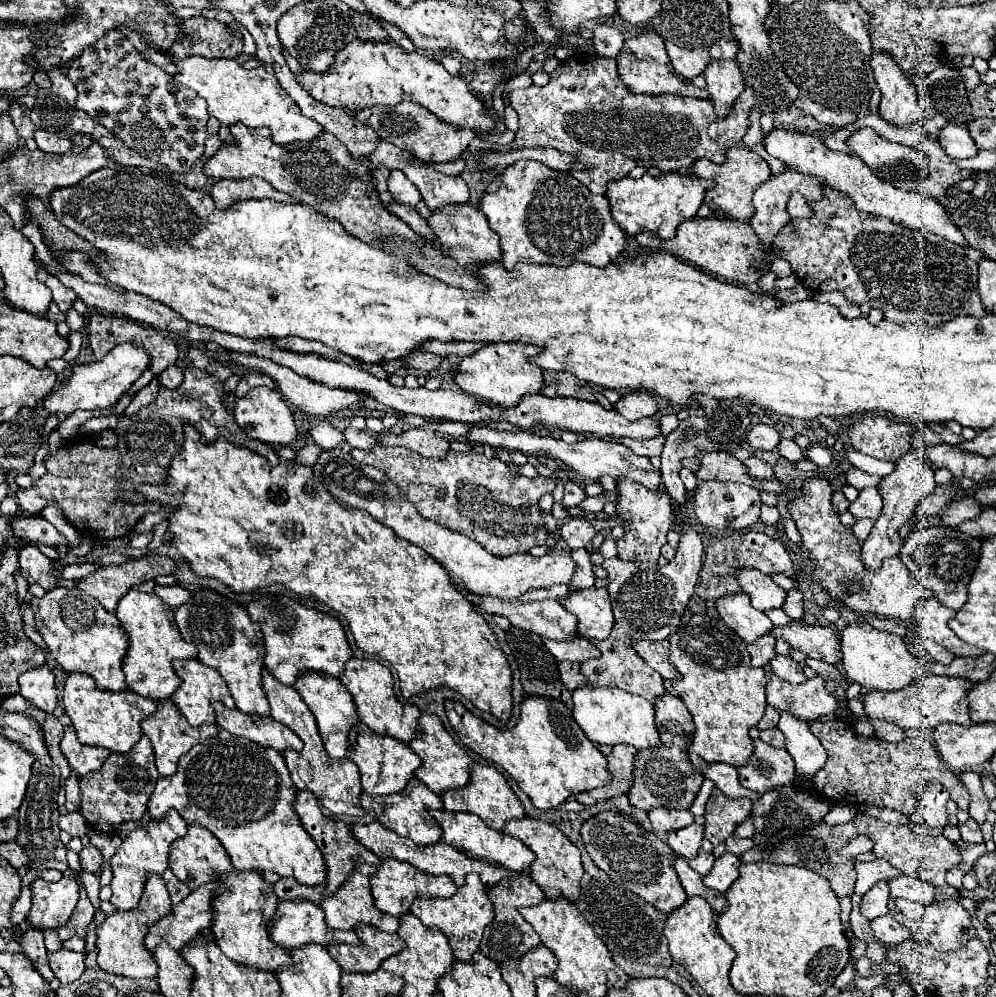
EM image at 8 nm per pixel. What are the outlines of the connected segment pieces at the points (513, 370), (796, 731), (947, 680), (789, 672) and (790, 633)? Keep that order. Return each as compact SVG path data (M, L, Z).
M491 343L485 345L481 351L463 357L459 369L455 373L457 385L469 393L479 397L489 405L501 407L515 407L523 395L535 395L543 389L543 371L529 357L541 351L539 345L525 345L525 343Z
M783 713L779 719L777 729L785 735L787 743L785 749L795 761L797 775L811 779L823 765L825 765L825 749L821 747L819 739L809 731L807 721L799 721L791 713Z
M923 675L919 681L911 683L905 691L883 693L883 691L867 691L863 693L863 711L867 717L877 717L895 723L903 731L907 729L935 729L941 723L959 723L969 727L969 705L967 705L967 691L973 683L955 677L937 677L937 675Z
M775 655L775 657L771 659L771 663L769 663L769 665L771 665L773 673L775 673L777 677L785 679L787 683L801 685L801 683L805 683L805 681L807 681L807 677L805 677L805 673L803 673L803 665L801 665L801 663L797 663L797 661L793 661L791 657Z
M791 621L787 627L777 627L771 631L777 639L783 637L793 649L803 651L811 659L821 659L831 665L841 663L841 641L831 627L809 627L799 621Z

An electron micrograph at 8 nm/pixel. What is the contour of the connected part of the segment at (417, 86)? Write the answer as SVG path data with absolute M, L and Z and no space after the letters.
M353 41L349 43L343 51L337 53L337 63L333 65L333 71L329 71L327 75L315 73L315 71L303 71L301 75L297 75L297 83L319 103L331 105L331 107L339 107L339 109L349 109L349 111L357 111L363 107L371 107L371 105L397 105L401 101L413 101L423 105L425 109L429 109L437 119L455 125L459 129L471 129L471 131L493 131L495 129L495 119L491 115L491 111L485 107L485 103L481 99L477 99L473 95L473 91L469 89L469 85L465 83L465 79L461 75L451 75L445 71L445 67L433 59L429 59L427 55L421 55L417 51L405 51L401 49L397 43L393 41Z

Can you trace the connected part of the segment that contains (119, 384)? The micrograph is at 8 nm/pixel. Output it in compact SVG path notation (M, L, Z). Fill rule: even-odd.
M117 345L113 347L103 361L77 365L71 375L71 383L65 383L55 393L55 413L73 413L77 409L105 409L111 407L119 397L141 377L149 367L149 353L135 345Z

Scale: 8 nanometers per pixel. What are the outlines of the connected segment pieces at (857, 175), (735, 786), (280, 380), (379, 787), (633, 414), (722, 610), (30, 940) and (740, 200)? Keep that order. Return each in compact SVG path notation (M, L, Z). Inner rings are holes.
M775 129L769 135L765 135L765 149L769 155L773 155L775 159L781 159L791 169L795 169L799 173L813 175L815 179L821 179L821 183L827 183L827 185L835 187L837 191L849 195L859 211L865 211L871 215L881 215L881 217L891 219L893 223L913 227L913 229L923 229L923 231L941 235L941 237L949 239L951 243L967 247L963 233L957 229L957 225L953 223L953 219L949 217L949 213L937 199L921 195L921 193L905 193L901 189L891 187L891 183L885 183L877 175L873 175L871 169L855 155L841 155L837 151L831 151L821 139L817 139L813 135L791 133L785 129Z
M689 755L691 763L705 775L705 779L711 779L725 795L729 795L729 799L739 799L739 797L749 797L753 803L759 799L757 793L741 787L739 783L739 775L737 769L733 765L725 765L725 763L707 763L697 755Z
M231 353L231 359L237 363L237 365L243 365L243 367L251 367L251 369L257 369L261 373L267 373L277 389L285 395L285 399L295 405L301 413L307 413L307 415L313 415L317 419L323 419L323 417L329 417L333 415L335 411L341 411L341 409L359 409L361 407L361 399L365 399L363 395L353 395L353 391L337 391L337 389L329 389L321 383L313 383L311 379L301 379L301 375L293 375L293 371L289 371L289 367L281 367L269 359L257 359L255 355L237 355L237 353Z
M357 723L351 729L351 745L349 745L347 757L357 765L359 773L361 773L363 791L373 797L403 791L407 781L413 777L415 769L421 765L421 759L405 743L401 743L389 735L379 735L363 723Z
M637 389L637 391L627 391L623 393L623 397L613 405L621 415L625 415L625 419L641 419L641 417L649 417L657 413L657 397L645 389Z
M745 593L741 595L727 595L725 599L717 601L717 611L725 625L733 629L745 643L757 641L761 635L769 633L773 629L773 623L769 617L749 603L749 597Z
M27 929L23 939L21 939L21 947L25 957L33 963L35 971L45 979L45 981L53 981L53 971L47 963L47 949L43 945L43 931L33 931Z
M731 147L727 151L727 161L717 165L709 159L697 159L687 175L693 175L693 177L701 177L701 179L711 179L715 183L715 189L707 191L705 193L705 203L713 203L713 211L721 211L723 215L731 217L731 219L739 219L739 221L749 221L749 215L753 215L753 203L751 203L751 197L753 197L753 191L763 185L769 177L771 177L771 171L769 171L769 165L765 163L763 157L759 157L755 151L751 149L745 149L745 147Z

